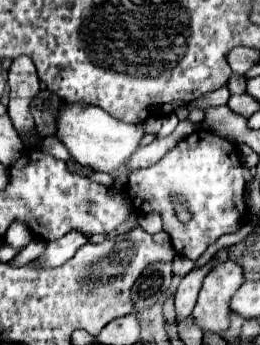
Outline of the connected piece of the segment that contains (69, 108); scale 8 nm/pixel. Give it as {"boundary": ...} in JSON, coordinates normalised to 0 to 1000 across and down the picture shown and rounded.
{"boundary":[[[242,299],[219,333],[219,386],[212,397],[258,426],[273,455],[312,478],[358,496],[450,496],[481,484],[481,467],[527,438],[550,397],[542,362],[496,362],[419,339],[396,316],[327,299]]]}

